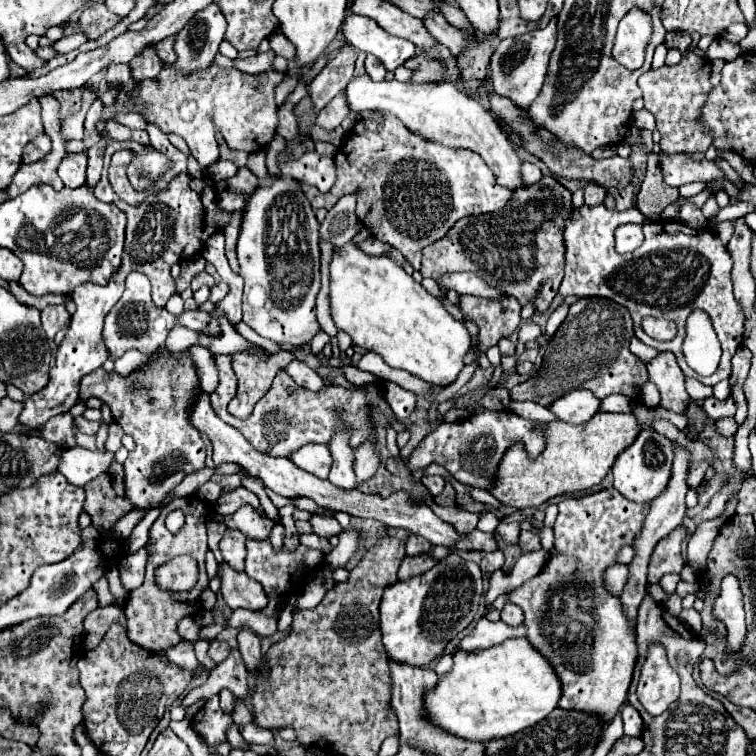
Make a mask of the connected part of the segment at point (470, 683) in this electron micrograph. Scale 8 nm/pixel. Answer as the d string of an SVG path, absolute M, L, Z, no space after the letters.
M512 638L486 650L458 650L454 668L440 678L436 688L426 692L426 710L436 726L476 742L512 736L544 720L562 696L560 678L548 658L544 658L528 638Z

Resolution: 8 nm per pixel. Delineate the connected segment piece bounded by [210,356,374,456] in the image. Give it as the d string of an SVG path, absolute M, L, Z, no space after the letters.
M216 356L216 364L220 370L220 386L218 390L210 396L212 408L214 412L230 426L238 428L248 442L270 456L290 456L296 450L300 450L306 444L326 444L332 440L338 418L344 422L344 428L350 436L350 446L360 446L372 432L374 428L374 420L370 416L370 400L366 398L366 388L356 388L356 390L348 390L348 388L322 388L318 392L312 390L304 390L302 386L296 386L296 382L292 382L292 378L288 374L284 374L282 370L276 374L272 388L266 392L266 396L256 404L252 416L248 420L240 420L234 418L232 414L228 414L226 406L228 402L234 398L236 394L236 376L232 374L232 366L230 366L230 356Z

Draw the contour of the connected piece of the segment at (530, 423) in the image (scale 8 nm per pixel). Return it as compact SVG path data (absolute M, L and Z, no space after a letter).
M480 412L462 422L444 422L436 430L432 430L422 442L418 444L418 460L416 462L436 462L442 464L452 478L460 484L480 490L492 490L496 484L496 472L500 466L502 456L514 444L522 444L524 450L536 458L542 454L544 448L544 434L542 424L536 420L526 420L514 412Z

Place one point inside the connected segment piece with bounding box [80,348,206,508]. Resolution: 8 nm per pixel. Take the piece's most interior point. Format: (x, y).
(152, 404)

